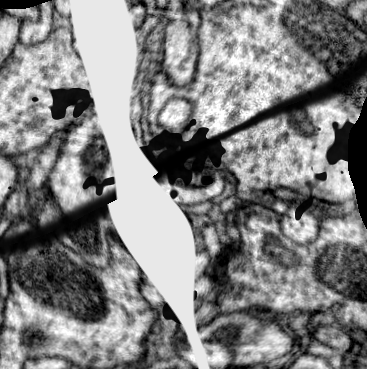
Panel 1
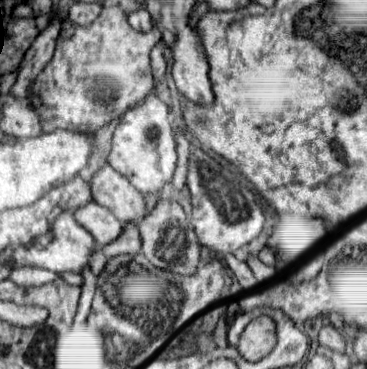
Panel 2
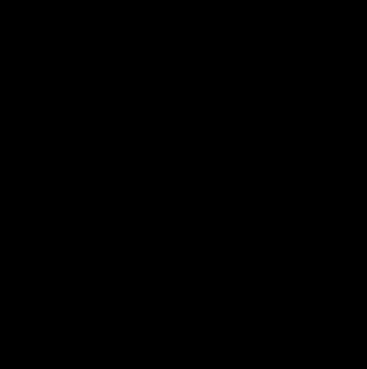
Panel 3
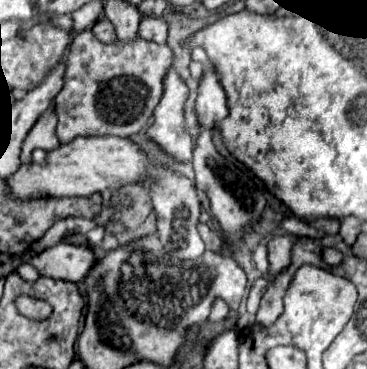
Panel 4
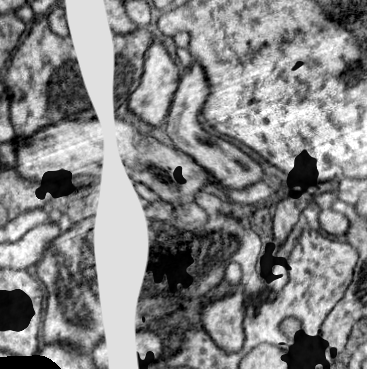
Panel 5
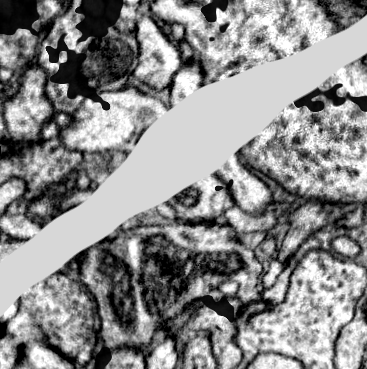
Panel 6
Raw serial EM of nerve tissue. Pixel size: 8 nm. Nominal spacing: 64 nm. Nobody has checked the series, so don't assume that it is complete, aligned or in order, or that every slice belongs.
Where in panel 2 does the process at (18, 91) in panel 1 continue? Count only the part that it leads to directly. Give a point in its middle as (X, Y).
(98, 71)

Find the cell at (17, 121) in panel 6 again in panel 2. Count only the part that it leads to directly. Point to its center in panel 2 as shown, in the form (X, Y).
(19, 119)

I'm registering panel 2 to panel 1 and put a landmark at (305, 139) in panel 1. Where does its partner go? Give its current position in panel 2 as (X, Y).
(349, 179)

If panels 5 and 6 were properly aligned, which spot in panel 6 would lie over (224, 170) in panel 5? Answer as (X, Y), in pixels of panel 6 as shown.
(245, 205)

